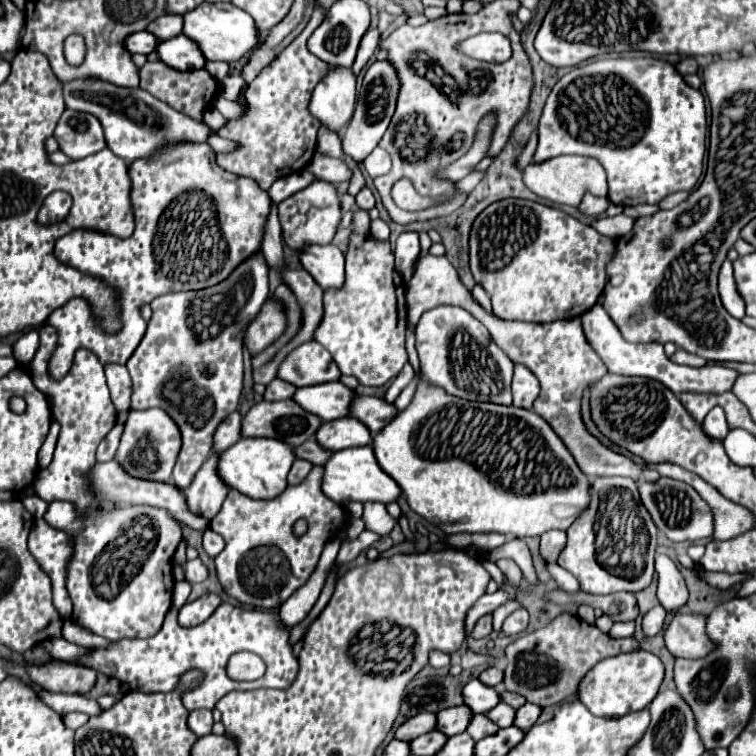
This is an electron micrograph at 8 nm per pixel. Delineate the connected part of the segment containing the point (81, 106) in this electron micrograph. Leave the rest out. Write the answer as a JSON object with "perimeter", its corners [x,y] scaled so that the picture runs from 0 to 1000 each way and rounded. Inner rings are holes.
{"perimeter":[[[102,103],[81,111],[86,140],[128,153],[139,172],[144,198],[160,206],[168,217],[173,217],[181,209],[194,209],[213,190],[234,185],[274,188],[282,177],[276,167],[261,164],[258,159],[250,159],[250,153],[239,153],[239,148],[224,143],[218,135],[202,130],[197,122],[187,116],[160,116],[152,111],[142,111],[131,103]]]}

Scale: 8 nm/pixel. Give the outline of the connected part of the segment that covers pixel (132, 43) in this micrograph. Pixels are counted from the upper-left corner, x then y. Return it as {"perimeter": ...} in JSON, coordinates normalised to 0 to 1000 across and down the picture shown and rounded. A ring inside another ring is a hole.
{"perimeter":[[[181,42],[176,48],[171,48],[171,53],[165,53],[165,61],[171,63],[171,69],[184,69],[184,71],[200,71],[208,66],[210,53],[200,45],[200,42]]]}

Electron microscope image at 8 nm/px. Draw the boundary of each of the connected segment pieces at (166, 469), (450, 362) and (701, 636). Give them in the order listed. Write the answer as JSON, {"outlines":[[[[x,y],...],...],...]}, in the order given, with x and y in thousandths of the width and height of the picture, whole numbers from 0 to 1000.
{"outlines":[[[[213,540],[197,542],[171,542],[171,553],[165,558],[165,571],[160,577],[160,587],[152,608],[173,627],[189,630],[197,635],[224,638],[226,622],[234,611],[234,601],[239,595],[239,571],[226,550]]],[[[597,402],[575,405],[554,421],[549,447],[557,500],[565,508],[586,513],[591,521],[612,529],[676,534],[679,479],[663,460],[657,460],[657,455],[652,455],[647,437],[626,421],[623,413]]],[[[898,812],[888,820],[880,836],[880,854],[890,868],[930,870],[943,862],[946,849],[933,836],[933,812]]]]}

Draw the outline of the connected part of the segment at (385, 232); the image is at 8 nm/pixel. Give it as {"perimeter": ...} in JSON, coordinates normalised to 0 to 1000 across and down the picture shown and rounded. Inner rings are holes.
{"perimeter":[[[500,288],[499,291],[491,292],[491,310],[499,315],[499,317],[504,317],[504,320],[509,320],[509,317],[515,317],[515,299],[505,290]]]}

